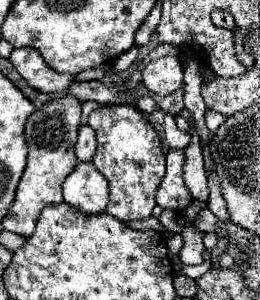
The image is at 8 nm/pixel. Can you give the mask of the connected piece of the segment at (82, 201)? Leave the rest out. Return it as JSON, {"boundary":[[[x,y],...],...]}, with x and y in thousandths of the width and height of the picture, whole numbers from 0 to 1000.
{"boundary":[[[304,543],[288,577],[273,577],[250,610],[242,610],[242,650],[250,650],[250,677],[273,683],[288,703],[319,710],[319,717],[381,717],[404,703],[412,670],[419,670],[419,623],[404,617],[404,590],[388,590],[388,577],[373,577],[373,563],[358,563],[350,543]]]}

